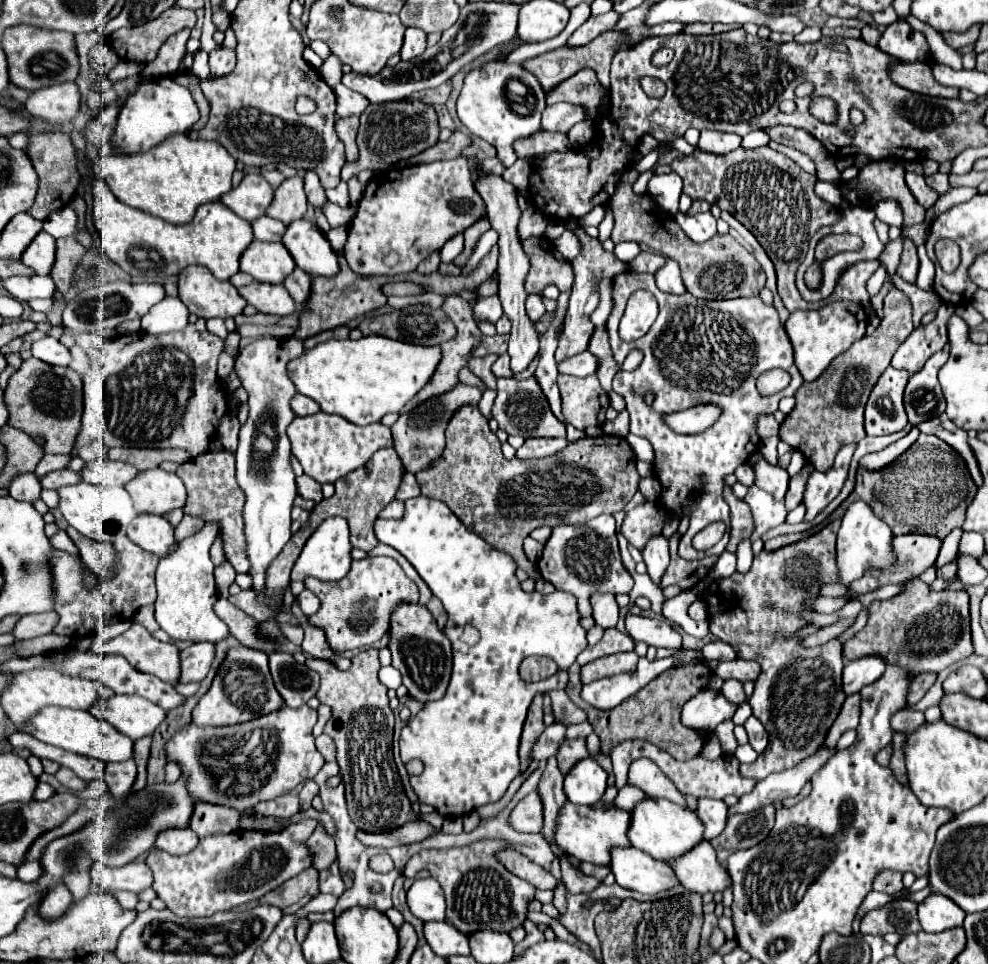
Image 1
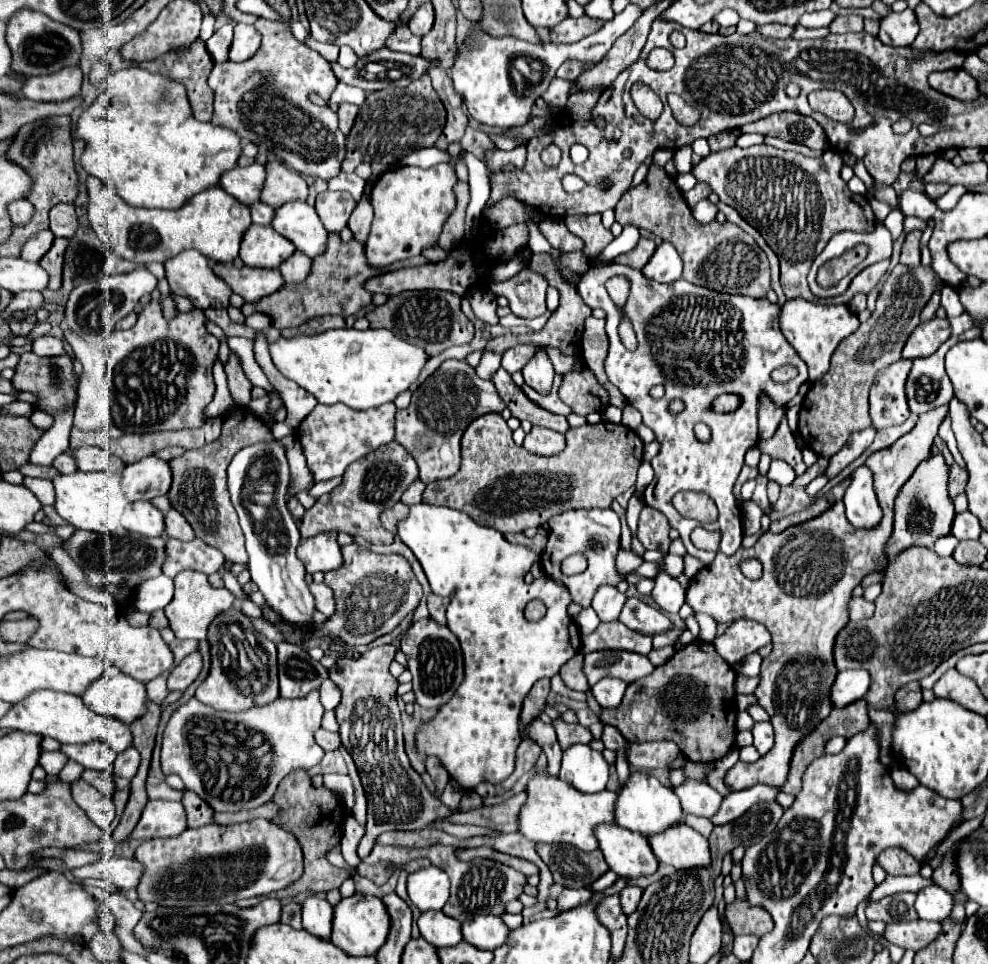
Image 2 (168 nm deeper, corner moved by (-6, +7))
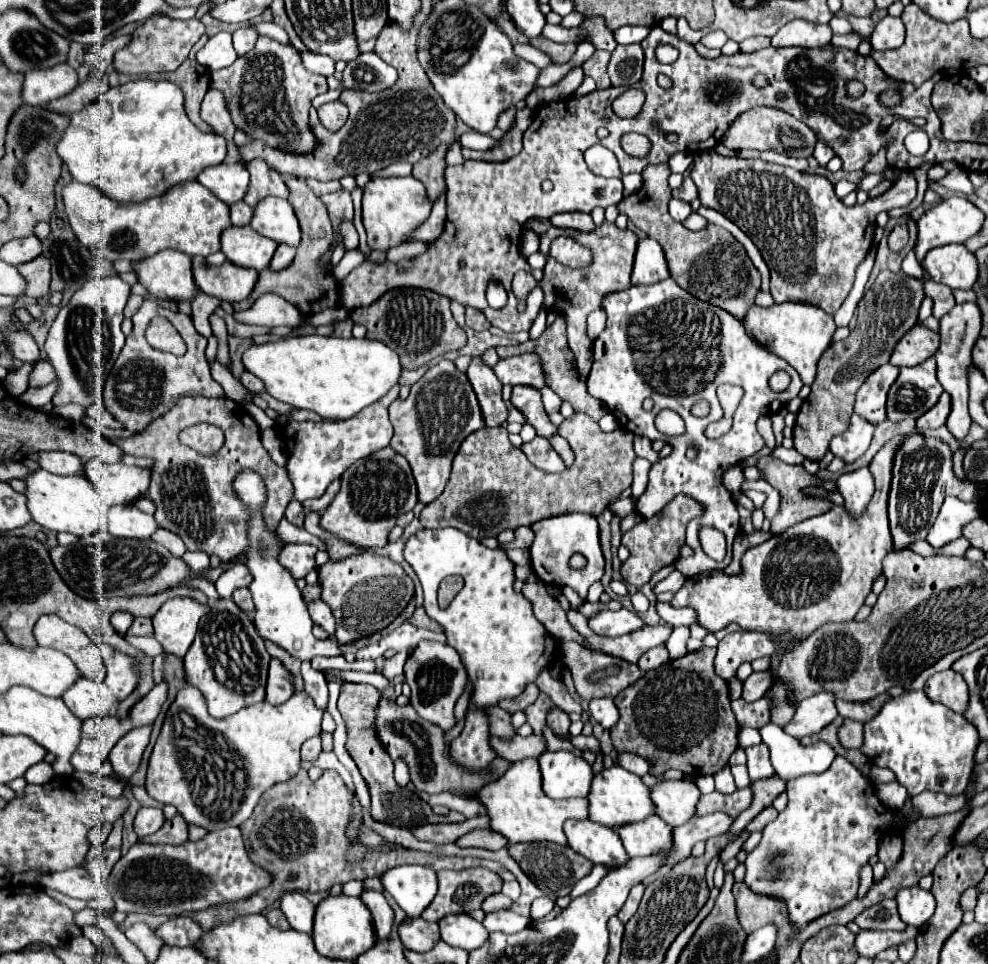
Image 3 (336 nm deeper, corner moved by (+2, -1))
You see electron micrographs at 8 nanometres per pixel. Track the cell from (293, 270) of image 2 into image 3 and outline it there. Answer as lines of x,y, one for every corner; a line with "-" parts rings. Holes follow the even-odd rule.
280,243
278,249
276,249
276,253
274,253
274,257
272,257
272,261
270,261
270,269
280,271
280,269
288,267
288,265
292,263
292,257
294,257
294,255
296,255
296,249
292,249
290,245

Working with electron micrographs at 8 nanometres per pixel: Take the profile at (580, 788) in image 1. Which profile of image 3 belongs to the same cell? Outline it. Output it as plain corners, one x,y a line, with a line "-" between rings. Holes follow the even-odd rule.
544,751
538,757
542,789
552,799
586,797
592,783
592,767
570,751

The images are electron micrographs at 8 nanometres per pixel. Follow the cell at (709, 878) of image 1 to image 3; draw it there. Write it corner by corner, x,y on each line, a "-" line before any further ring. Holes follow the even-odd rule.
650,815
644,821
618,825
612,831
618,833
628,857
644,857
648,853
658,853
660,849
668,849
672,827
668,827
660,817

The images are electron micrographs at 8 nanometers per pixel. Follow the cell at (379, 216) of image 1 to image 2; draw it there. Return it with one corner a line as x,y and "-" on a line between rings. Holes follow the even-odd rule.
440,163
430,169
400,167
380,175
370,195
374,207
374,221
364,245
368,265
392,265
396,261
420,255
426,247
434,247
438,243
446,219
456,209
456,183
456,171
448,163

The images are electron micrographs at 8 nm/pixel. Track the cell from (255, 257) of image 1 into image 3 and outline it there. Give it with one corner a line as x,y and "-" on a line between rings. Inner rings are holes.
228,227
220,235
222,253
232,261
234,265
250,267
256,271
262,271
270,265
270,259
276,251
276,243
260,233
256,233
252,227

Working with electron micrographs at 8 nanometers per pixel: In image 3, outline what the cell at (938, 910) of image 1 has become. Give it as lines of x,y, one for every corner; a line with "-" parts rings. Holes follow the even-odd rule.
906,887
896,893
896,905
900,919
910,927
920,927
928,917
932,917
936,901
930,891
924,891
920,887

